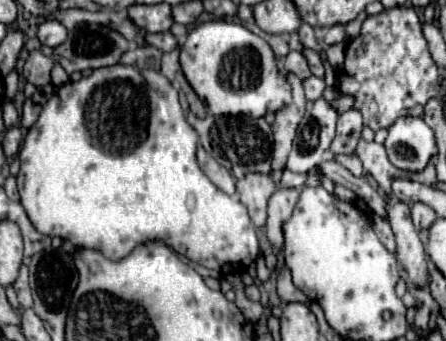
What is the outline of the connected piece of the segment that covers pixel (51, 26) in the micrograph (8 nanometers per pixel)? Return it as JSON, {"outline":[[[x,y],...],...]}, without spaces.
{"outline":[[[45,21],[39,25],[39,33],[37,33],[39,41],[43,45],[49,45],[49,47],[59,47],[65,39],[67,39],[67,29],[59,23],[59,21]]]}

